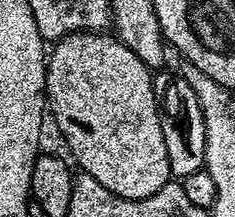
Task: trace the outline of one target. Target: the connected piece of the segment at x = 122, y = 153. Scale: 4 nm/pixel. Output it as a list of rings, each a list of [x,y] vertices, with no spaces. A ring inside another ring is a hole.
[[[101,31],[99,33],[71,33],[66,35],[51,46],[50,52],[46,57],[46,68],[44,70],[46,105],[50,110],[51,120],[52,117],[56,120],[57,131],[64,136],[64,141],[68,144],[69,151],[72,152],[73,158],[71,157],[71,160],[77,166],[80,164],[79,168],[83,172],[89,173],[94,179],[98,179],[98,183],[102,183],[102,187],[106,187],[106,191],[126,199],[146,199],[173,180],[173,175],[170,171],[170,155],[166,155],[166,139],[162,139],[158,89],[157,86],[152,86],[152,77],[154,77],[153,70],[149,69],[146,63],[142,63],[142,59],[138,59],[138,55],[134,55],[134,51],[130,51],[130,47],[126,47],[118,36],[108,31]]]

